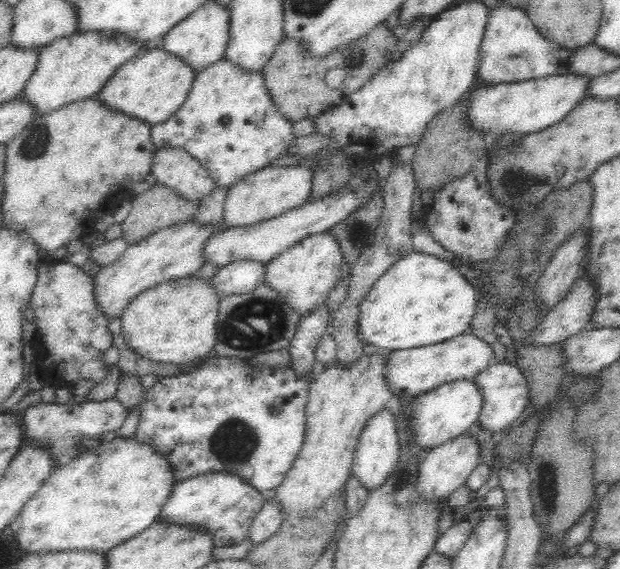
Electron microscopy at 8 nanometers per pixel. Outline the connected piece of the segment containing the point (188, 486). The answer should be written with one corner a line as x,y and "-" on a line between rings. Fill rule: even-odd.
217,472
196,475
173,486
156,521
205,530
213,538
213,548
229,547
248,539
250,525
265,502
266,494
241,480
237,474

